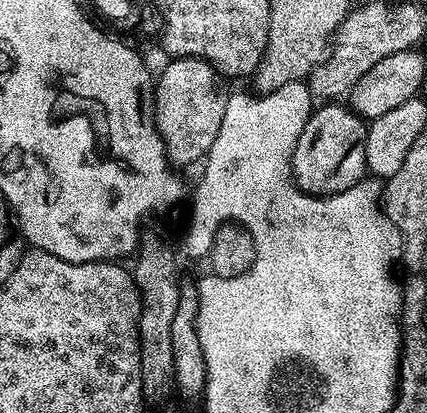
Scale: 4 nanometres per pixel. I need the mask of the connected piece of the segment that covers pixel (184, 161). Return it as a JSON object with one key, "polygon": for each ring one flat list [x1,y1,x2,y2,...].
{"polygon":[[195,57,170,58,169,64,155,79,153,117,165,142,165,152,170,163,185,169,188,163,200,164,209,154,211,145,223,125,227,90,222,76,210,63]]}

